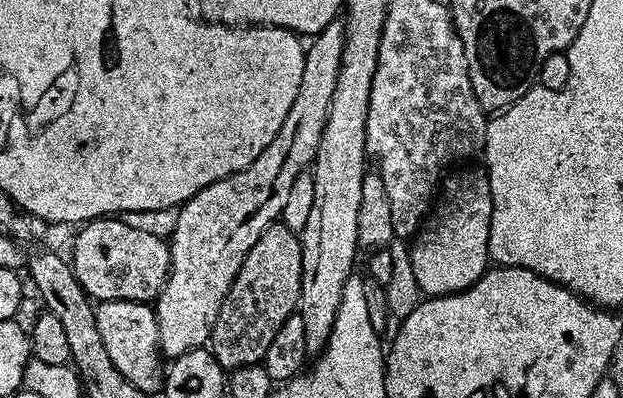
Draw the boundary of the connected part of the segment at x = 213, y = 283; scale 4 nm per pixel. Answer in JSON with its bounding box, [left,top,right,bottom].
[157,20,347,359]

